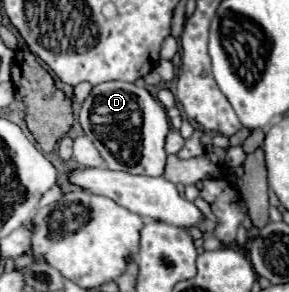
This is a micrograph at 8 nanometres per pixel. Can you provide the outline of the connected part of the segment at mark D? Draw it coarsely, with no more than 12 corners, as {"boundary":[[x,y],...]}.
{"boundary":[[93,86],[79,122],[107,168],[163,176],[169,118],[145,86]]}

